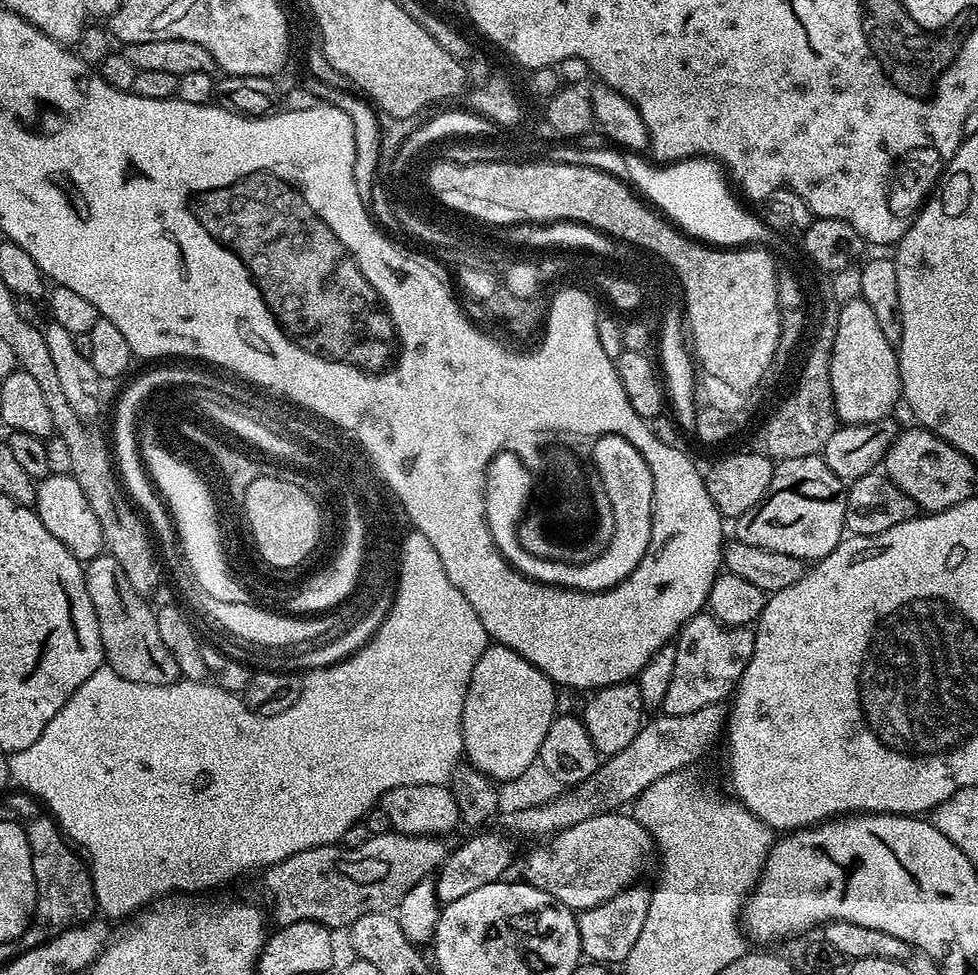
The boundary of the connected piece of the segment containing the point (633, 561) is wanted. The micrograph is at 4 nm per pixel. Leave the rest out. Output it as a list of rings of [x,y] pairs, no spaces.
[[[598,436],[595,437],[592,448],[592,464],[596,467],[596,472],[600,475],[600,480],[604,483],[604,496],[608,499],[608,504],[612,507],[612,541],[608,544],[608,549],[601,556],[593,555],[584,564],[577,564],[567,569],[559,583],[570,590],[578,592],[605,592],[607,588],[613,588],[620,584],[632,573],[642,562],[642,554],[646,554],[646,546],[650,540],[650,526],[652,525],[652,498],[654,496],[654,484],[650,474],[650,466],[638,454],[630,442],[621,436]]]

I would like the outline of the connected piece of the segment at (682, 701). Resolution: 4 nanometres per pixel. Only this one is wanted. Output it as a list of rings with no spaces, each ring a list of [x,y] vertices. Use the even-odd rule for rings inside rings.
[[[692,622],[685,624],[675,641],[674,674],[670,674],[670,686],[666,689],[662,705],[665,716],[694,714],[694,710],[702,710],[702,706],[727,701],[735,693],[754,654],[754,632],[751,627],[716,630],[720,632],[712,632],[696,644],[694,625]]]

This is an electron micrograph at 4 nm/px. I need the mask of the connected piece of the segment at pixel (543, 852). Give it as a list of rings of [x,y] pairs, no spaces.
[[[620,810],[603,812],[578,822],[565,832],[557,832],[550,840],[552,848],[536,848],[529,854],[524,864],[523,879],[568,910],[596,908],[599,904],[610,902],[610,898],[625,888],[633,887],[637,883],[636,875],[647,870],[648,859],[654,856],[654,841],[652,835],[637,822],[635,815],[623,816],[622,813]]]

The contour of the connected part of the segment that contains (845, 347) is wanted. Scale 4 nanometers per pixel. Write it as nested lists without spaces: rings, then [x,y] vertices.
[[[861,307],[860,316],[841,311],[836,345],[830,362],[830,386],[836,407],[836,419],[844,426],[872,424],[893,415],[892,407],[902,400],[900,357],[897,349],[882,334],[882,326],[869,308]]]

